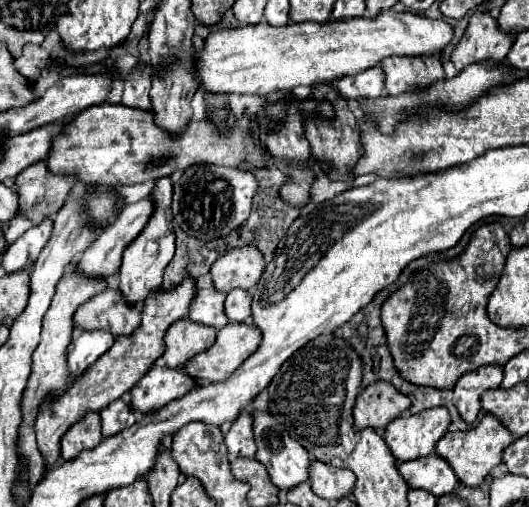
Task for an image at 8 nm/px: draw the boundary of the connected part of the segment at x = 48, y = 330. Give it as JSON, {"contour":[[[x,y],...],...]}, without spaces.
{"contour":[[[70,267],[58,281],[56,285],[56,295],[52,299],[50,309],[46,311],[44,323],[42,323],[42,341],[36,347],[34,355],[32,355],[32,375],[28,379],[28,385],[24,389],[24,397],[22,397],[22,423],[20,423],[20,433],[18,433],[18,445],[22,445],[22,457],[26,457],[26,469],[30,469],[30,491],[34,489],[34,485],[38,485],[38,481],[44,477],[46,471],[46,461],[36,445],[36,433],[34,433],[34,423],[38,417],[38,411],[42,407],[42,403],[58,397],[64,393],[64,389],[68,389],[68,369],[66,369],[66,349],[72,341],[72,315],[74,311],[88,301],[90,297],[102,293],[108,287],[106,279],[102,283],[102,279],[88,279],[84,275],[80,275],[74,267]]]}

